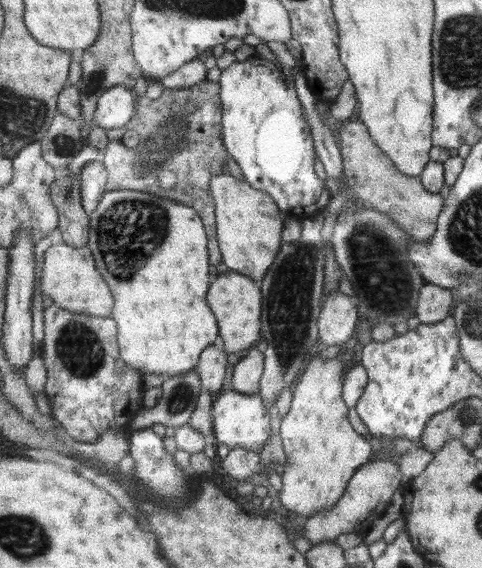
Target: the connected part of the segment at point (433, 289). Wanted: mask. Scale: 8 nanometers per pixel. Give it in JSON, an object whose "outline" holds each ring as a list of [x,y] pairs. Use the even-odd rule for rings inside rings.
{"outline":[[[424,283],[418,291],[415,316],[423,324],[438,323],[450,314],[452,306],[449,290]]]}

